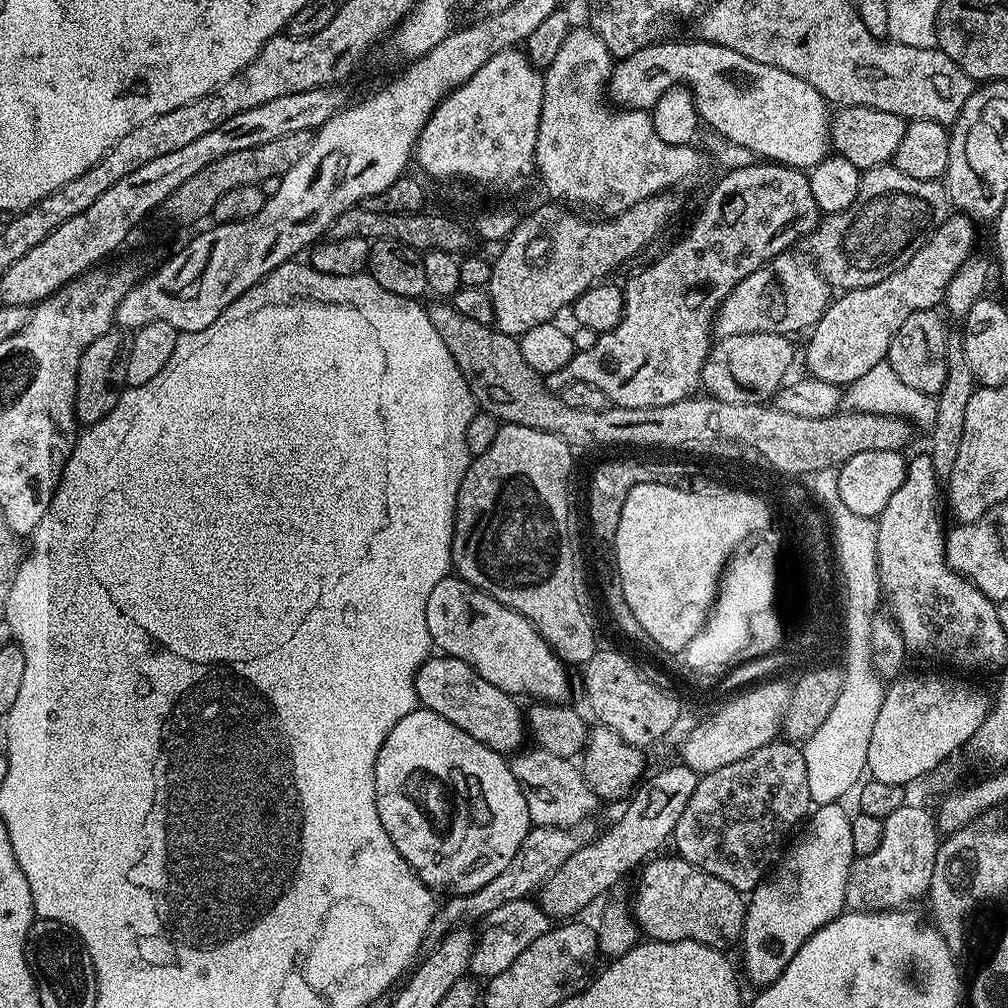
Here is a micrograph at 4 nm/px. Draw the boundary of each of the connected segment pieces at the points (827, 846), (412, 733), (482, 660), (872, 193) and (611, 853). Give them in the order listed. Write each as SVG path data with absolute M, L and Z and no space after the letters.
M821 804L807 817L808 833L789 850L779 857L778 863L771 869L760 884L750 893L744 913L744 972L755 986L773 984L786 970L790 958L822 926L826 926L846 908L846 882L850 866L856 856L854 841L850 835L852 816L843 808L844 804Z
M417 706L410 714L406 714L406 718L402 718L402 722L398 722L398 726L394 726L394 730L390 730L386 742L382 742L382 750L378 750L378 758L374 766L374 790L376 791L378 818L386 830L386 834L390 834L390 842L394 842L394 846L398 846L398 854L402 854L402 858L406 858L408 865L415 870L417 878L426 887L437 893L465 896L474 890L482 890L482 886L486 886L486 882L498 878L498 874L502 874L502 870L506 870L506 866L510 866L510 858L514 858L514 854L518 854L518 846L522 846L532 824L530 814L526 810L526 798L522 794L519 782L514 778L511 763L501 753L490 750L490 746L478 742L478 738L470 738L470 734L466 734L466 730L458 730L458 726L454 726L454 722L442 718L442 714L434 714L434 710L423 706Z
M441 576L440 581L432 585L430 598L424 602L424 626L430 630L433 645L443 655L466 662L477 674L486 678L486 682L498 686L503 692L516 698L533 696L533 701L549 704L564 704L567 701L569 669L565 661L553 652L547 640L537 632L536 627L519 612L500 604L485 592L478 591L473 584L468 584L459 576Z
M891 163L880 164L861 175L858 198L846 210L827 213L809 233L806 252L833 289L874 286L906 266L949 215L948 189L940 180L910 178Z
M683 762L675 763L654 773L652 777L649 775L631 793L630 799L623 805L624 813L613 822L612 829L589 844L588 841L581 843L580 849L566 858L566 862L562 862L558 870L554 870L547 884L538 892L540 909L547 916L579 917L576 915L583 908L590 907L599 896L606 895L627 872L635 873L645 861L655 857L663 849L660 847L664 843L668 844L672 840L678 818L682 817L682 812L701 779L693 768L686 767Z

